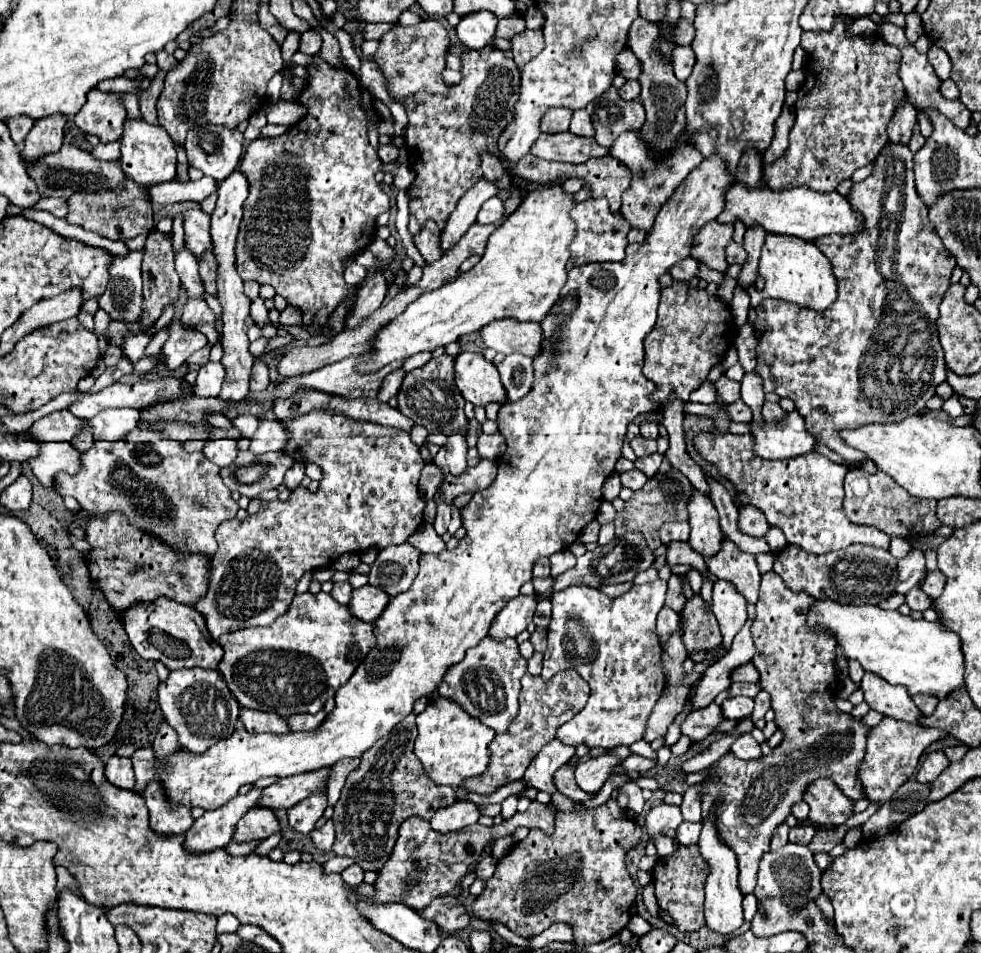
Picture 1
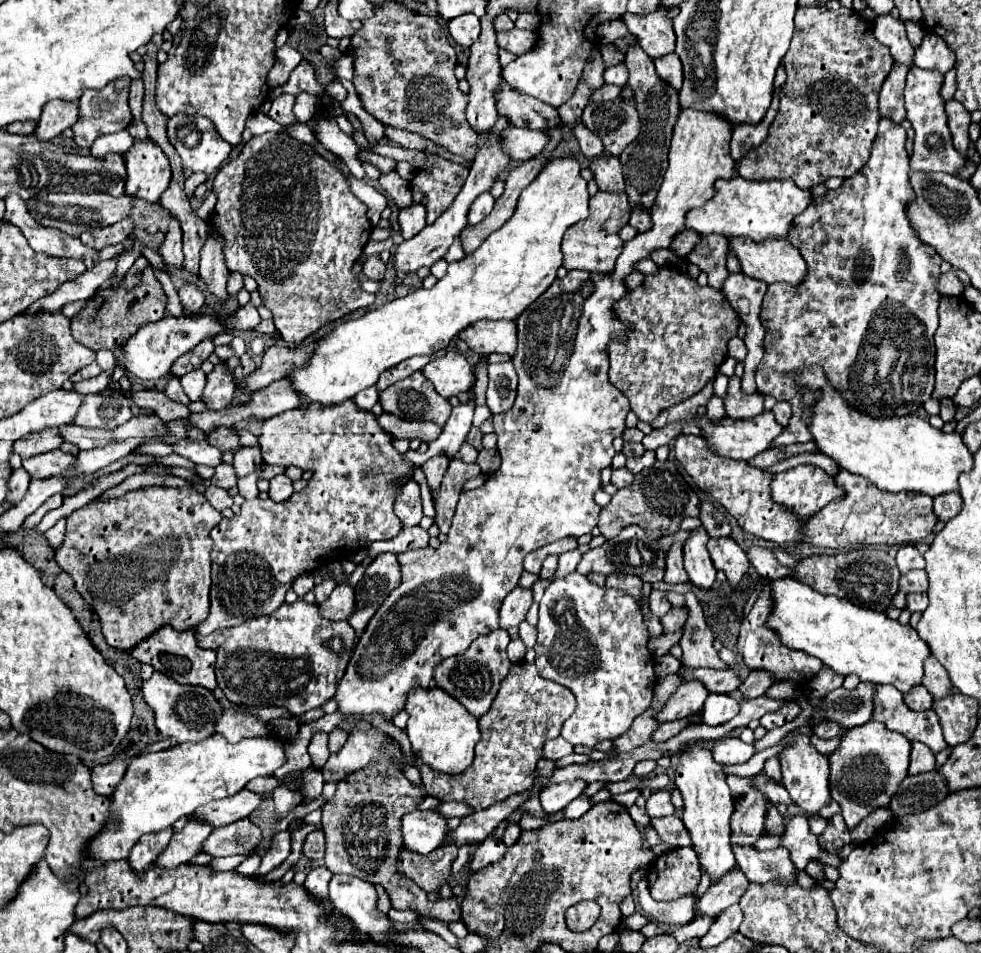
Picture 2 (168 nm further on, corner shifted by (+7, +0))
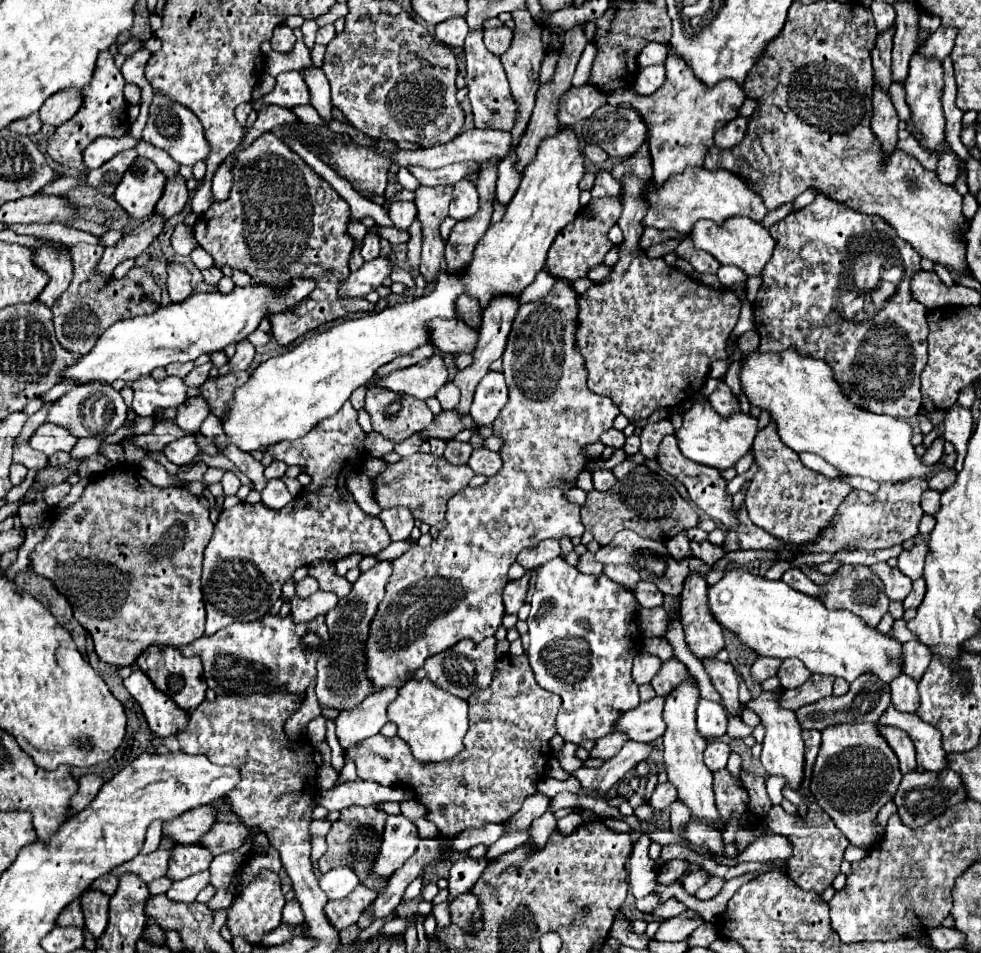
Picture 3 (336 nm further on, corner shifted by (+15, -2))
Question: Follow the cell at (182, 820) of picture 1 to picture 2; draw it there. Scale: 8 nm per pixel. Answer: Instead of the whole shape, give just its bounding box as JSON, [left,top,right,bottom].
[128,828,174,872]

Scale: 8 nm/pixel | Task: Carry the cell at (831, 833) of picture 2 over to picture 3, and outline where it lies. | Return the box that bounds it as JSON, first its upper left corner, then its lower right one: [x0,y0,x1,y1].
[764,802,848,894]

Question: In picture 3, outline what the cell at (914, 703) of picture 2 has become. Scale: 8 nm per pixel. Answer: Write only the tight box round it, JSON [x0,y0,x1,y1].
[890,674,920,712]

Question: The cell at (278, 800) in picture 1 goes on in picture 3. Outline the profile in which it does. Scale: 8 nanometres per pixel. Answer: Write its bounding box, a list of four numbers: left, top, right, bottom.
[164,806,216,844]

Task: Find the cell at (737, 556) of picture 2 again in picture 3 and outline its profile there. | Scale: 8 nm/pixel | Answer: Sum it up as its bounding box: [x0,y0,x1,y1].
[690,540,724,564]

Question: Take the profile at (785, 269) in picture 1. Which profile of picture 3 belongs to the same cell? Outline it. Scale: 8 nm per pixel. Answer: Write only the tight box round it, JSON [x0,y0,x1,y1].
[690,216,776,276]

